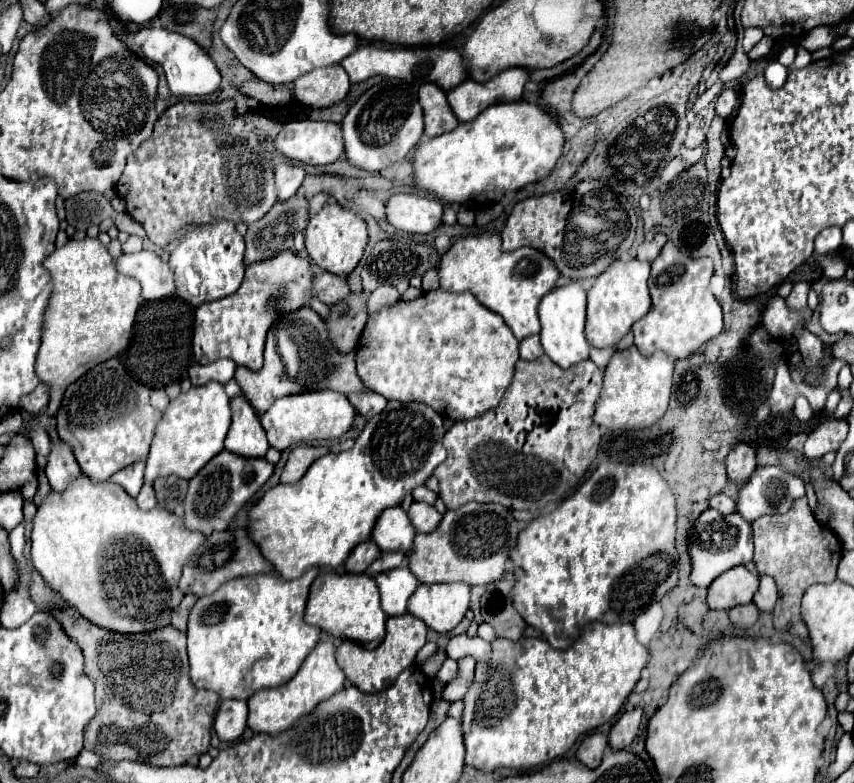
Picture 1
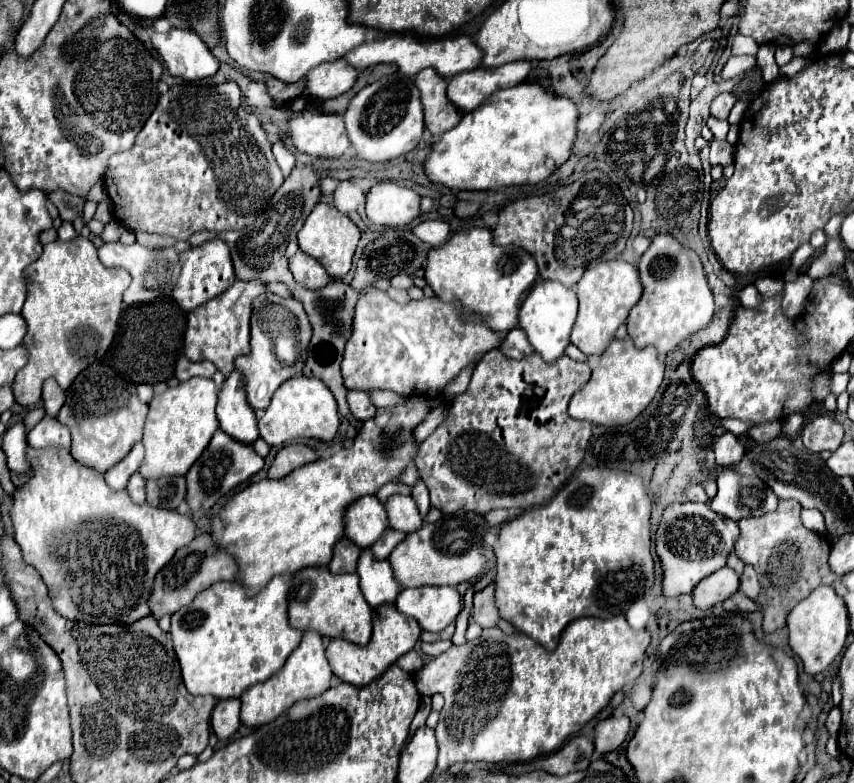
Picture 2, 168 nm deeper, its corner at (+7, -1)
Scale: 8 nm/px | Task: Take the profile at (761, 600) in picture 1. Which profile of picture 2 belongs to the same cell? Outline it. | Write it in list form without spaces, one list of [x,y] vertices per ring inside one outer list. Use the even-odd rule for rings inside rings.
[[[746,565],[744,573],[740,577],[740,591],[744,591],[744,595],[748,595],[752,601],[756,601],[758,595],[760,595],[760,589],[762,587],[760,587],[760,581],[758,581],[756,571],[750,565]]]

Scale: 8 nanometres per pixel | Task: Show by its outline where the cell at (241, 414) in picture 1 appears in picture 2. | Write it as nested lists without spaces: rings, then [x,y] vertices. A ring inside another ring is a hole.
[[[232,371],[220,389],[216,417],[220,421],[220,429],[234,441],[244,445],[256,443],[258,439],[256,415],[252,407],[246,405],[244,383],[238,371]]]

